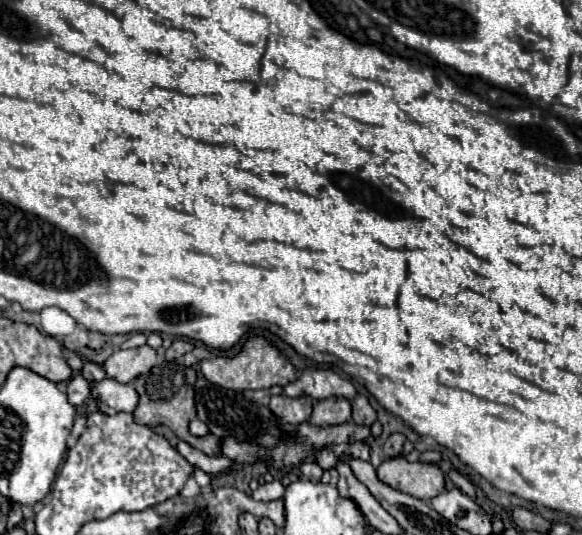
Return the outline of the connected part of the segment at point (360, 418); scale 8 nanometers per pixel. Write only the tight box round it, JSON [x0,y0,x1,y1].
[351,396,377,426]

